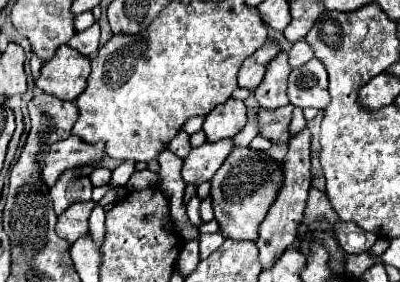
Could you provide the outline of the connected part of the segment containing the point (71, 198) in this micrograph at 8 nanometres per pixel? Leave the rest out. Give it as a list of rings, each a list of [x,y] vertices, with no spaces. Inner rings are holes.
[[[71,169],[59,177],[59,181],[51,187],[51,199],[55,205],[55,213],[61,215],[77,201],[91,201],[93,183],[89,177],[77,177]]]

